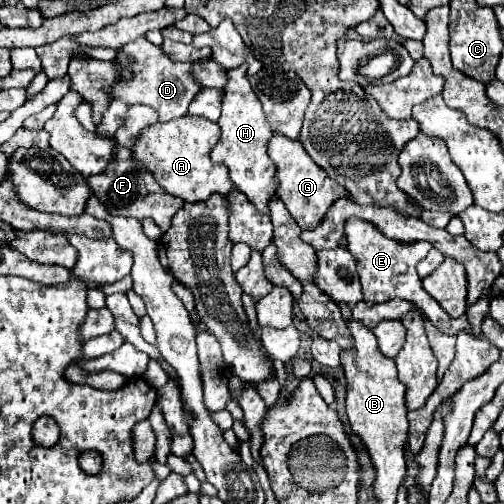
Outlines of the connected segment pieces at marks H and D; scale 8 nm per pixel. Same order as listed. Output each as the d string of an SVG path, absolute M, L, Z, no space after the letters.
M237 67L227 71L229 83L225 87L223 97L223 111L219 117L221 127L221 141L213 147L211 157L215 163L225 163L229 167L229 177L235 183L235 187L247 195L247 199L261 211L269 215L269 201L277 193L277 181L275 181L275 165L267 157L267 145L269 137L273 135L261 101L257 99L255 91L251 89L251 83L247 79L247 67Z
M139 37L137 41L131 41L129 45L125 45L117 61L131 67L135 77L131 81L123 81L113 87L113 93L111 93L113 103L105 111L103 121L97 125L99 137L113 137L115 129L123 123L123 115L127 107L133 103L143 103L153 107L159 113L159 121L171 121L171 119L183 117L189 109L191 99L203 89L203 85L193 75L193 63L185 65L185 63L171 61L169 57L165 57L165 53L161 53L159 47L149 43L145 37Z

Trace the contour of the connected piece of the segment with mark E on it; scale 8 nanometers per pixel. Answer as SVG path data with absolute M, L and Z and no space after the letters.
M351 217L345 223L345 235L347 235L347 249L349 253L353 253L355 263L357 263L357 273L359 273L359 281L363 287L363 297L367 305L375 305L375 303L385 303L389 299L405 299L411 301L419 311L423 311L429 321L433 321L433 325L447 333L447 335L455 335L461 329L469 329L469 323L465 319L465 315L461 315L459 319L451 319L441 307L439 303L423 289L421 279L415 271L415 265L429 253L429 249L433 245L429 245L427 241L421 243L399 243L393 239L387 239L383 233L379 233L371 223L361 221L357 217Z

